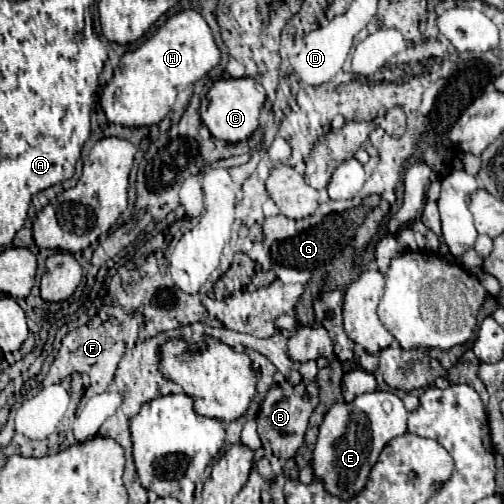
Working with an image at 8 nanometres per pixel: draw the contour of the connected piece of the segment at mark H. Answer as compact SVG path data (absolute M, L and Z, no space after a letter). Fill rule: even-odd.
M182 10L168 18L142 46L128 50L112 80L100 94L106 118L118 126L158 124L172 108L178 90L206 76L220 62L220 50L206 20L196 10Z

